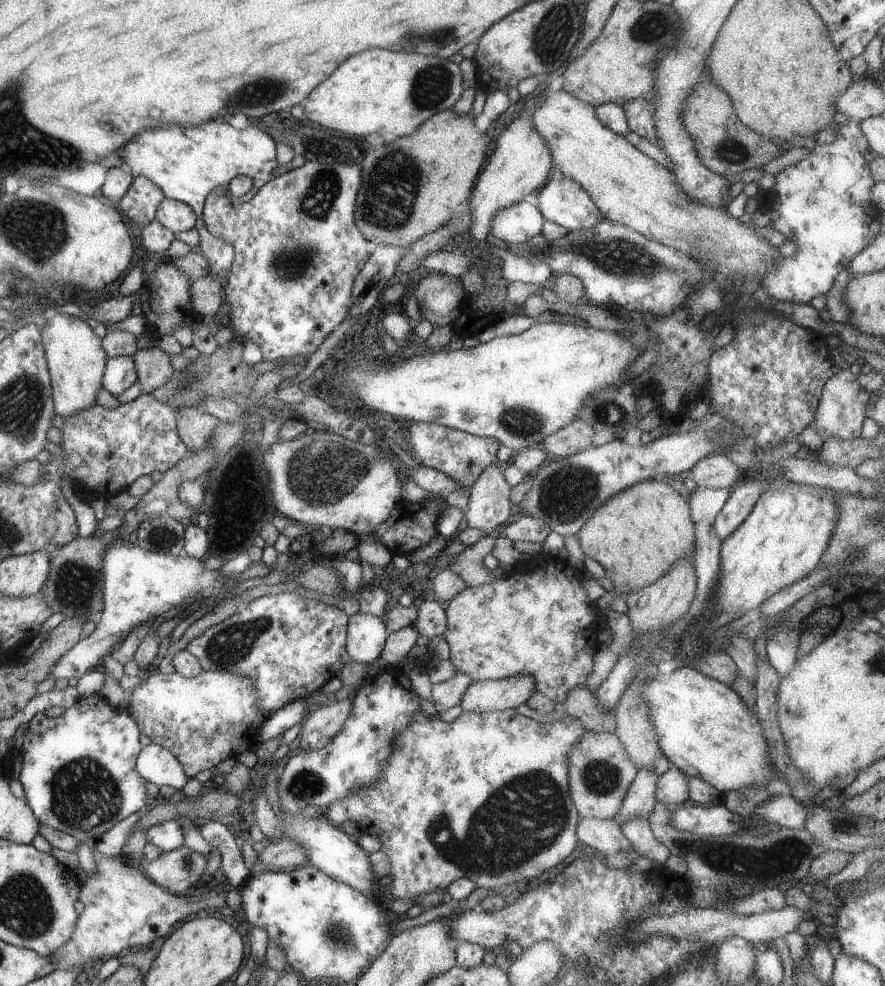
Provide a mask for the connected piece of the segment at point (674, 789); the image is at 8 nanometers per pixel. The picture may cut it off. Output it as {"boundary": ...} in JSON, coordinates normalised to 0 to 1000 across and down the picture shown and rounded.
{"boundary":[[[764,778],[745,787],[740,809],[753,817],[766,817],[777,812],[777,791]]]}

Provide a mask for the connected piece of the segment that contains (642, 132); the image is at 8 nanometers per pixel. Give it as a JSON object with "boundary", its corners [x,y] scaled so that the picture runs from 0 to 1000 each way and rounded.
{"boundary":[[[716,99],[715,101],[707,101],[702,110],[707,116],[711,133],[719,134],[721,138],[725,138],[725,140],[744,147],[736,104],[728,101],[728,99]]]}

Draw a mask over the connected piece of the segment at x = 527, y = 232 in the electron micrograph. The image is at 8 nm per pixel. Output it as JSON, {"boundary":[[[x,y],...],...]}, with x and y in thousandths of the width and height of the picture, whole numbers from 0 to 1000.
{"boundary":[[[592,204],[579,207],[569,213],[563,213],[558,219],[553,245],[573,251],[590,249],[612,236],[615,224],[607,209]]]}

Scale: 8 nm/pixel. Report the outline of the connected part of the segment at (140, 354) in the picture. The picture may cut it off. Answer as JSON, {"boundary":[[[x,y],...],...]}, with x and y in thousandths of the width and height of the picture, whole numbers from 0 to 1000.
{"boundary":[[[162,353],[154,357],[155,387],[160,389],[160,399],[169,400],[186,391],[190,383],[194,383],[198,374],[193,370],[194,359],[183,354]]]}

